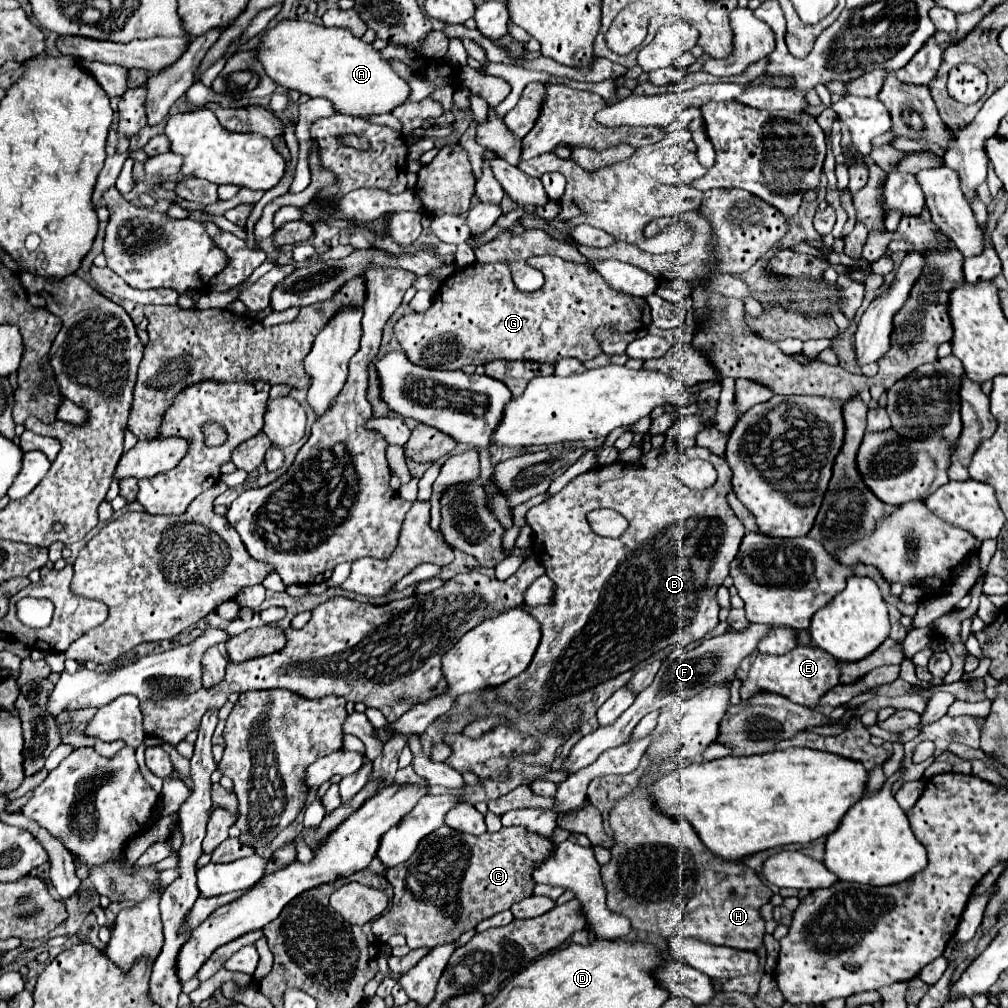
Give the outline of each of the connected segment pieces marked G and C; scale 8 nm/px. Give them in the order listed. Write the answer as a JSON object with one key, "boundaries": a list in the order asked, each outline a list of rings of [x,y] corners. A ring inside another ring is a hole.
{"boundaries":[[[[531,256],[527,260],[529,266],[537,268],[545,276],[545,284],[535,292],[521,292],[515,288],[511,280],[511,272],[505,264],[471,264],[461,272],[443,280],[439,290],[435,292],[433,304],[425,312],[411,312],[403,316],[395,324],[395,338],[403,346],[407,358],[425,368],[437,370],[459,370],[465,364],[487,364],[491,360],[539,360],[553,364],[559,358],[571,356],[581,362],[595,358],[601,354],[601,344],[597,344],[597,328],[601,324],[613,324],[613,328],[621,328],[621,332],[635,332],[647,328],[651,324],[649,304],[643,298],[635,298],[629,294],[621,294],[611,290],[599,272],[589,266],[575,264],[563,260],[559,256]]],[[[441,826],[421,840],[407,862],[387,870],[387,880],[394,890],[392,906],[373,922],[373,934],[381,942],[387,942],[393,934],[403,934],[411,948],[449,944],[463,932],[473,930],[477,922],[531,896],[535,886],[531,864],[543,860],[549,850],[549,840],[521,826],[481,836]]]]}

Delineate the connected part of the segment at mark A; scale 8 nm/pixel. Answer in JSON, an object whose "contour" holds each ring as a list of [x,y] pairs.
{"contour":[[[281,20],[281,22],[277,22],[277,26],[261,32],[259,42],[261,44],[255,46],[257,60],[263,64],[267,76],[273,82],[277,82],[279,86],[285,86],[285,88],[299,90],[301,94],[309,94],[313,98],[323,96],[323,98],[331,100],[333,106],[341,114],[365,118],[369,114],[391,112],[395,106],[403,104],[409,94],[407,82],[395,74],[395,70],[389,66],[389,62],[385,58],[381,58],[381,54],[371,44],[365,44],[361,38],[355,38],[345,28],[327,28],[327,26],[303,22],[303,20]]]}

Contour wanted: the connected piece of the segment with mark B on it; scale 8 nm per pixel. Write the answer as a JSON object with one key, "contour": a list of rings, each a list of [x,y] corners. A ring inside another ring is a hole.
{"contour":[[[693,446],[689,448],[689,454],[683,450],[675,450],[673,454],[673,450],[669,450],[657,468],[645,468],[631,462],[613,462],[609,466],[593,468],[579,474],[561,492],[527,512],[527,524],[535,532],[535,554],[545,564],[545,572],[553,580],[555,592],[549,604],[529,608],[531,616],[541,624],[543,636],[531,662],[531,666],[537,666],[535,674],[517,686],[517,700],[523,704],[521,710],[539,716],[545,710],[551,710],[555,702],[595,688],[597,684],[635,668],[639,662],[667,646],[685,646],[699,640],[717,626],[719,604],[715,592],[727,578],[729,562],[735,558],[745,536],[743,524],[733,516],[733,510],[727,504],[729,490],[731,470],[727,462],[709,448]],[[687,456],[709,460],[715,466],[719,476],[711,488],[697,492],[679,482],[675,468],[685,462]],[[595,508],[617,510],[627,518],[629,528],[615,540],[595,534],[585,518],[587,512]]]}

